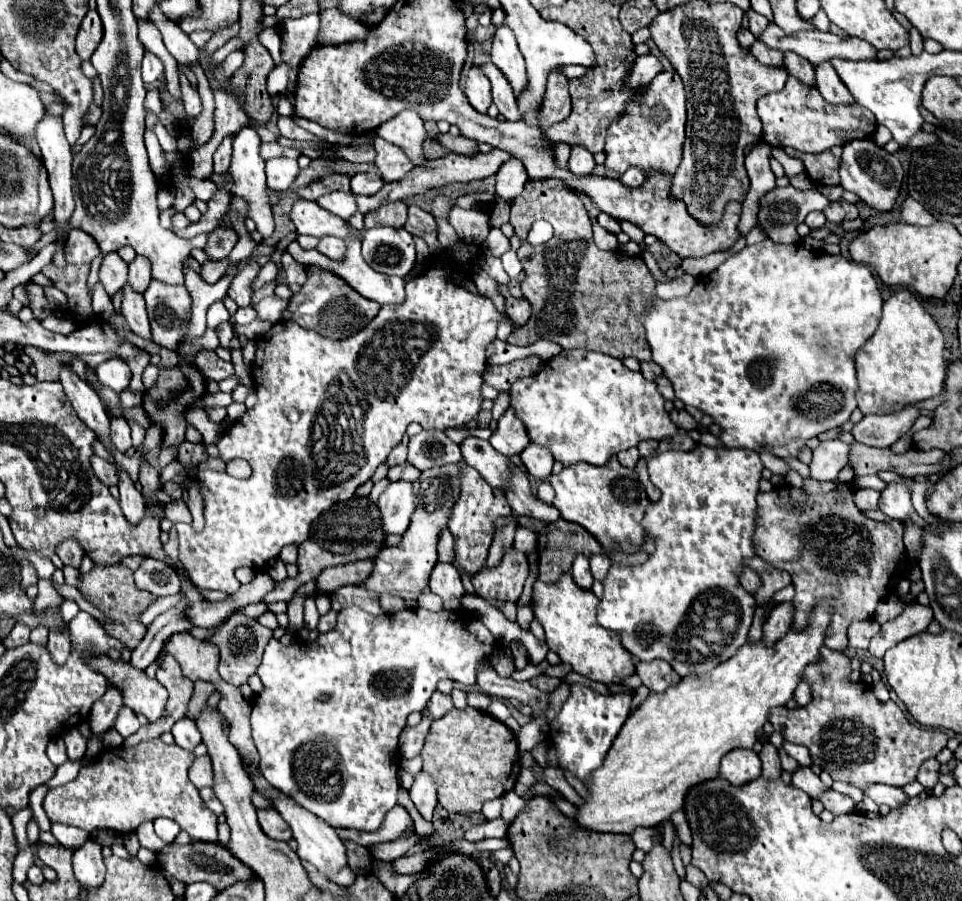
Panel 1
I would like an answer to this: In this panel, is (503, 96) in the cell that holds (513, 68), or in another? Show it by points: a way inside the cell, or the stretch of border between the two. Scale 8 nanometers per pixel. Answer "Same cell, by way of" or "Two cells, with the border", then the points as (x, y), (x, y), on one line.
Two cells, with the border (492, 62), (502, 70), (508, 82), (511, 82), (514, 94), (517, 97)

